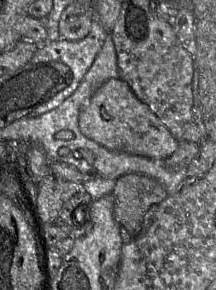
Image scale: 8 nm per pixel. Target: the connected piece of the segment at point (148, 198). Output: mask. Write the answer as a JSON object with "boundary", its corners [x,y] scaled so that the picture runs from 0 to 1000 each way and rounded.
{"boundary":[[[606,597],[537,624],[519,676],[523,748],[556,779],[556,810],[574,841],[648,807],[681,728],[755,697],[778,666],[718,617]]]}

